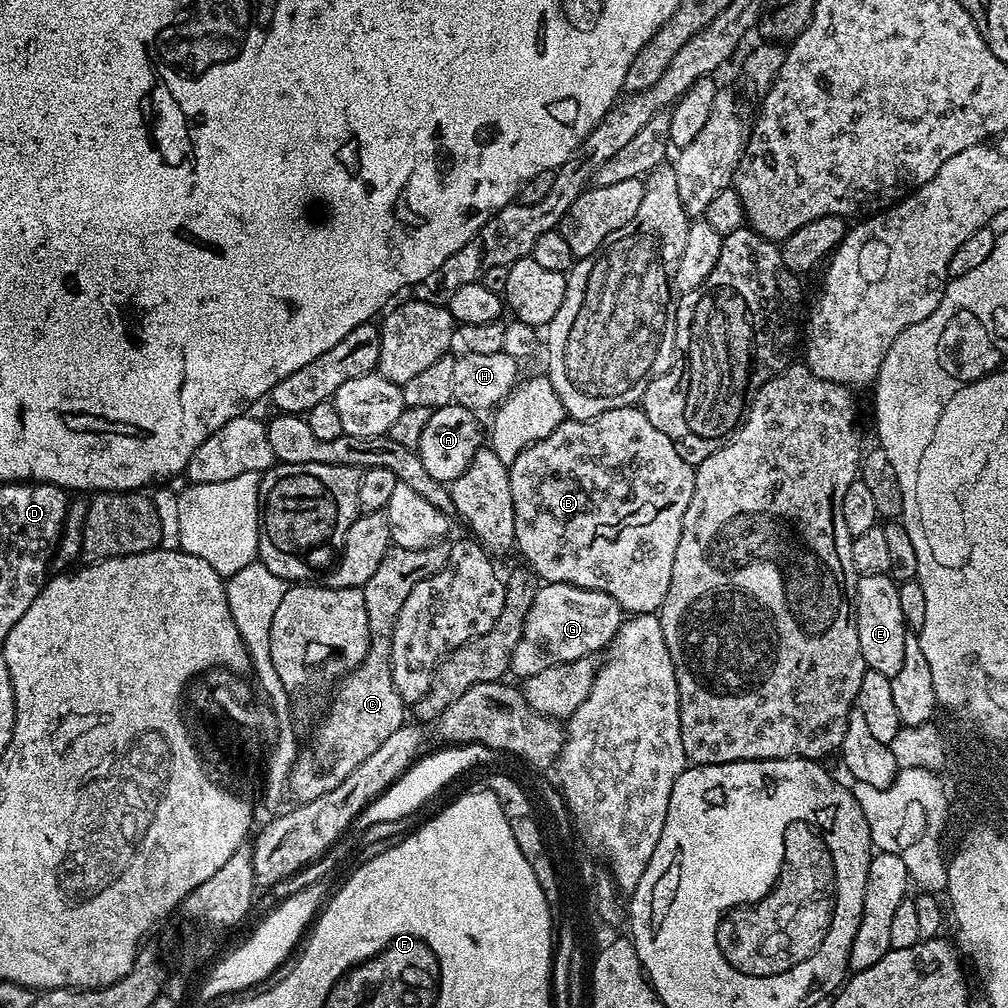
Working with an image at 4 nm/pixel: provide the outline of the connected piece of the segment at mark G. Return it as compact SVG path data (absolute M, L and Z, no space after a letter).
M545 584L534 594L534 606L526 614L526 622L522 626L522 636L518 638L518 646L514 646L512 655L511 675L527 678L546 670L549 666L558 666L562 662L574 662L583 656L590 656L607 649L613 637L620 629L622 610L610 594L598 590L586 590L573 584Z

